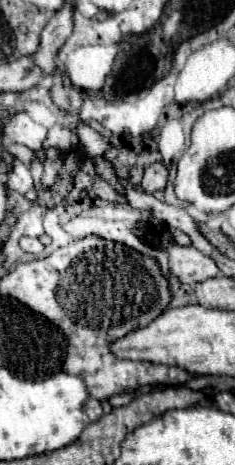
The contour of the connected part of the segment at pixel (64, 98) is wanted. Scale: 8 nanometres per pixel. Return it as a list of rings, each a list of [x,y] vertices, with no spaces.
[[[53,72],[51,96],[53,96],[53,102],[67,114],[77,114],[81,108],[81,90],[71,86],[63,72]]]

